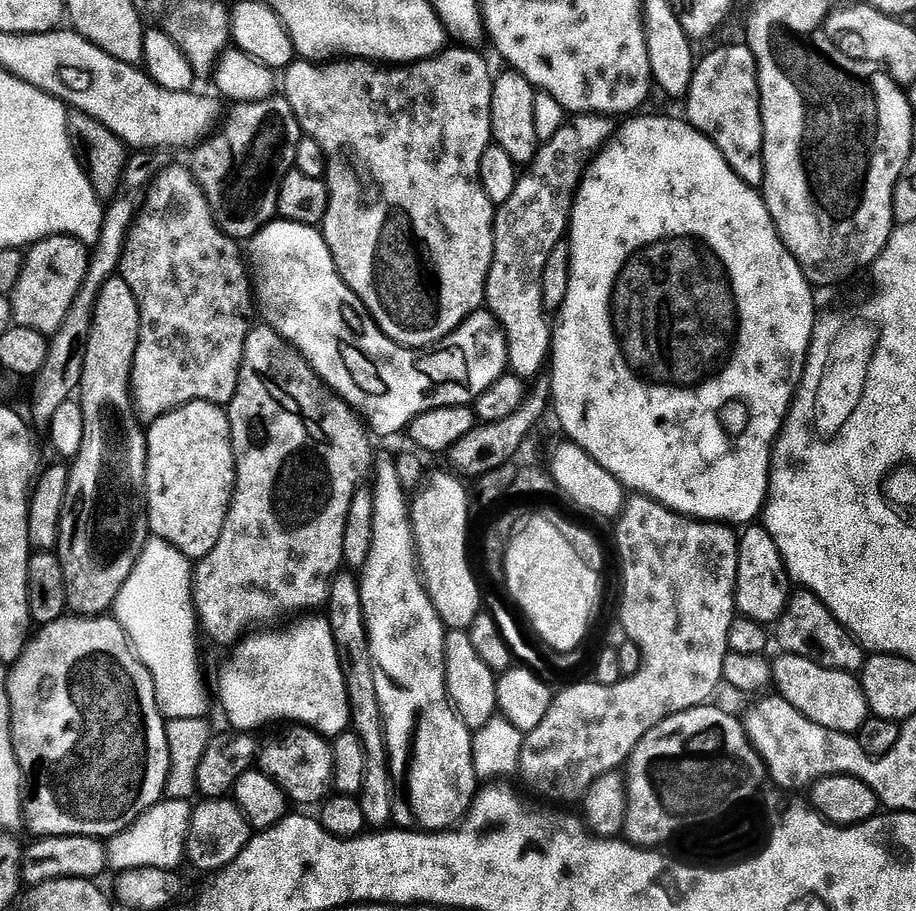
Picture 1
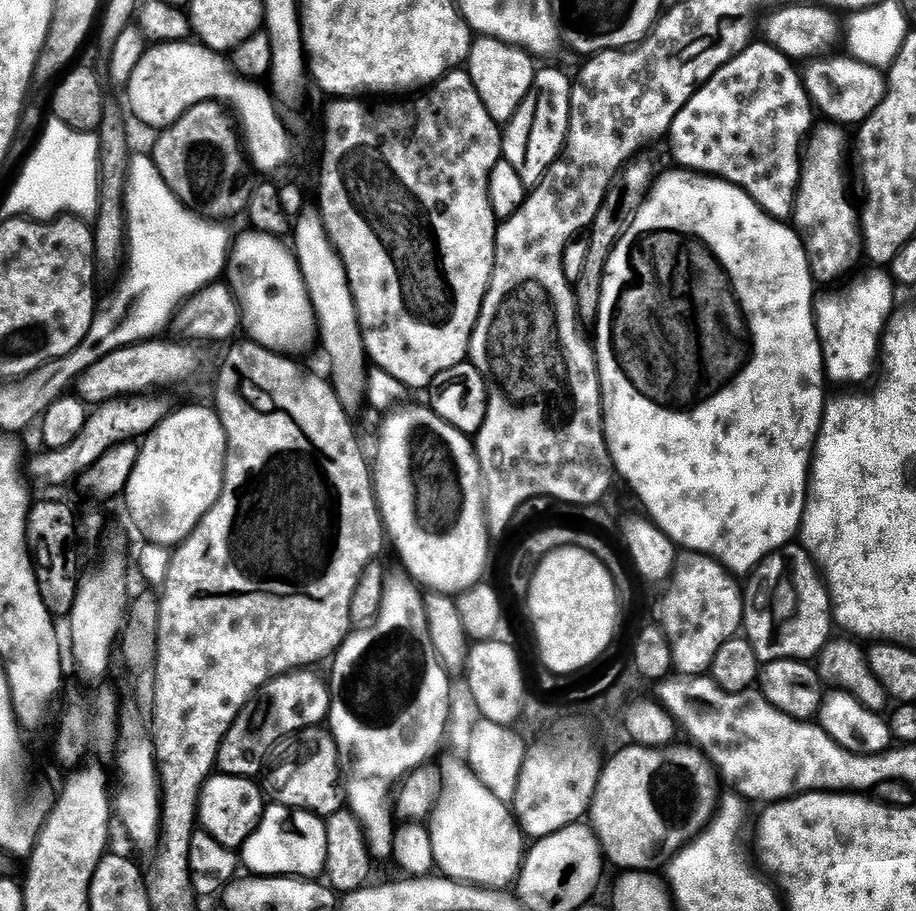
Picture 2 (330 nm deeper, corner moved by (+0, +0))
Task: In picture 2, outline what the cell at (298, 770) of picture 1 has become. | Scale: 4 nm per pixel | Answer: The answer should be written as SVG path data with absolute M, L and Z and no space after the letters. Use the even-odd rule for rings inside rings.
M327 727L306 728L299 733L300 749L293 760L288 760L268 780L266 792L275 803L287 808L297 808L303 812L312 812L321 818L333 816L346 804L346 793L340 770L340 751L336 740Z

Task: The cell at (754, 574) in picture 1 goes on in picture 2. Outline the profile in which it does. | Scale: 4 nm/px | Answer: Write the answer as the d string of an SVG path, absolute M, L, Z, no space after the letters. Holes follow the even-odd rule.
M793 542L781 548L779 552L771 552L747 577L748 585L743 585L744 623L743 635L754 646L754 654L762 662L770 660L803 660L815 661L820 651L833 639L834 617L832 614L832 597L812 559L799 543Z

